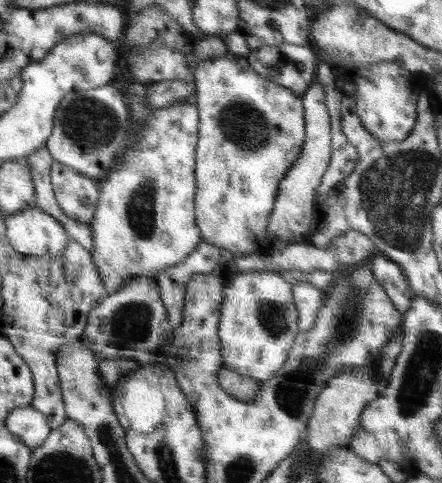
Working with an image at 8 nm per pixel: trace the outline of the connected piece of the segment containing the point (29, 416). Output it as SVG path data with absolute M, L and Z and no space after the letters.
M32 407L15 408L8 413L5 428L17 435L28 448L38 448L49 437L52 428L49 419Z

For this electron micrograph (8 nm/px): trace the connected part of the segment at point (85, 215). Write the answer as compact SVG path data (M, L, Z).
M55 160L52 183L64 215L85 223L93 220L101 197L97 179L91 179Z

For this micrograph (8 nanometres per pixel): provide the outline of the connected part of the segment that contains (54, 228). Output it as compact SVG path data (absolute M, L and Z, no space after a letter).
M30 206L6 217L6 234L14 250L23 255L61 257L68 250L70 237L62 220Z

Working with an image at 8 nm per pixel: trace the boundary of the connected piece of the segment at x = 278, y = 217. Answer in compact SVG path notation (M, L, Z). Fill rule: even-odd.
M314 82L301 99L305 120L302 150L300 150L298 160L290 166L285 177L280 181L274 208L270 212L270 220L266 226L266 235L268 235L268 242L273 252L290 244L307 240L306 235L318 209L315 205L316 190L322 182L322 176L331 159L331 122L324 88L318 82Z

